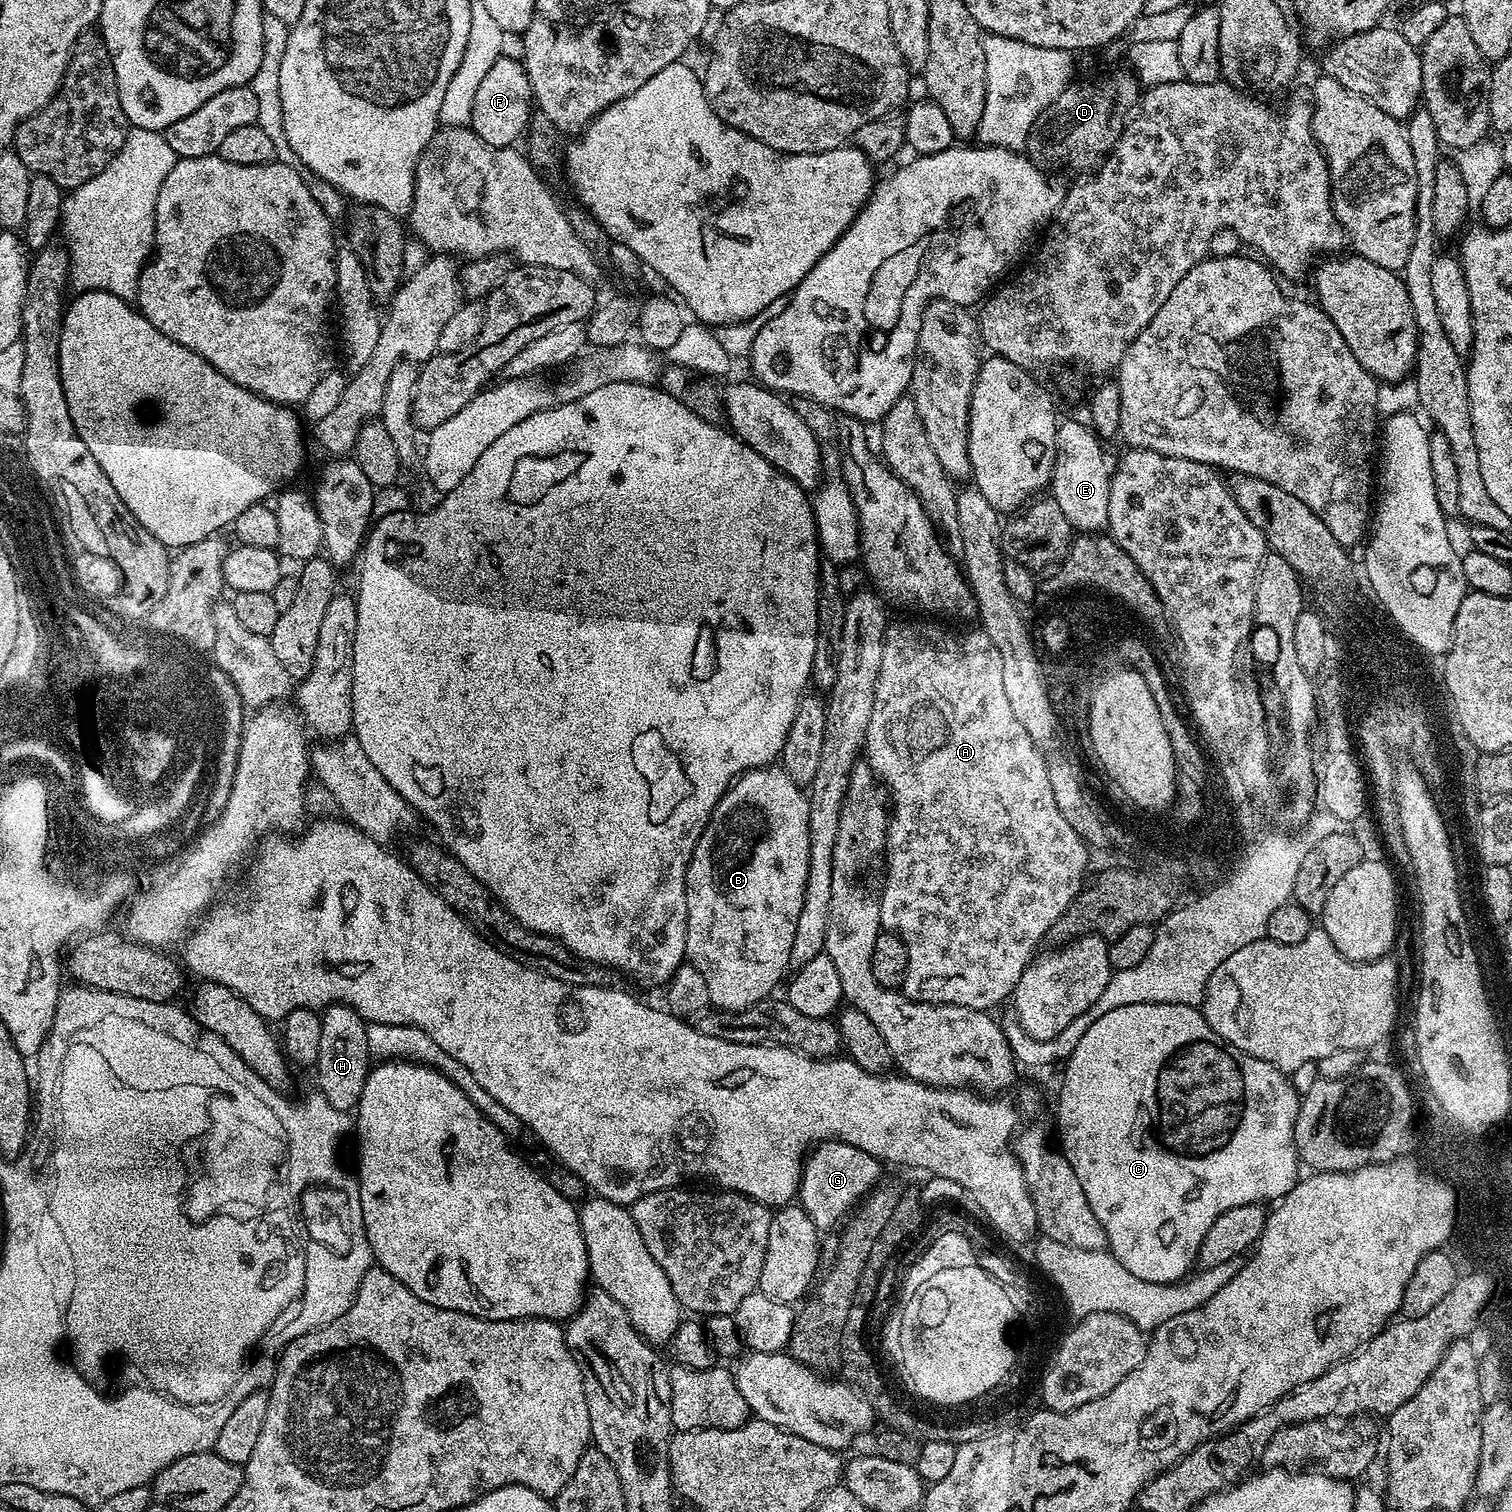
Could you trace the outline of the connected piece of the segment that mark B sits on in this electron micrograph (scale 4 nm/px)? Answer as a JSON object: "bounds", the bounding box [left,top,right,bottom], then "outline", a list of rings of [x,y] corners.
{"bounds":[686,766,810,1012],"outline":[[[779,766],[751,768],[732,781],[731,786],[722,794],[722,798],[714,806],[708,825],[702,830],[698,842],[694,846],[694,854],[686,866],[686,950],[687,963],[702,974],[706,981],[708,1002],[713,1009],[721,1012],[737,1012],[746,1006],[754,1006],[758,1002],[769,999],[772,992],[785,979],[789,971],[790,946],[794,940],[794,926],[798,924],[798,913],[802,910],[804,887],[808,877],[808,855],[810,854],[810,830],[808,829],[808,797],[801,785],[793,782],[784,769]]]}

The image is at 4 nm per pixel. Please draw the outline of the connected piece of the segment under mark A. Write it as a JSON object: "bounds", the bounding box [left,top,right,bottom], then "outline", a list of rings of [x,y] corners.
{"bounds":[864,619,1114,1040],"outline":[[[908,619],[912,620],[904,620],[901,624],[889,623],[884,630],[882,670],[878,670],[878,682],[874,686],[874,706],[870,710],[870,722],[864,735],[866,763],[872,767],[890,793],[890,823],[886,845],[888,877],[884,880],[884,893],[881,891],[878,899],[881,929],[900,936],[902,942],[908,946],[902,991],[910,999],[925,1000],[928,1004],[960,1005],[967,1009],[989,1011],[1016,987],[1012,992],[1012,1004],[1016,1007],[1014,1017],[1022,1030],[1035,1040],[1053,1039],[1074,1021],[1074,1018],[1090,1010],[1094,1002],[1101,997],[1114,971],[1108,957],[1109,941],[1095,934],[1078,936],[1067,941],[1057,952],[1048,952],[1045,956],[1038,957],[1025,970],[1044,934],[1046,936],[1051,931],[1083,889],[1089,847],[1071,828],[1056,805],[1048,779],[1046,756],[1036,749],[1039,748],[1037,741],[1032,740],[1030,734],[1026,734],[1025,727],[1022,722],[1018,722],[1018,717],[1010,707],[1002,682],[1002,654],[998,654],[998,646],[994,646],[994,642],[982,630],[960,632],[955,636],[954,633],[939,628],[936,625],[939,623],[919,624],[916,621],[919,619]]]}

